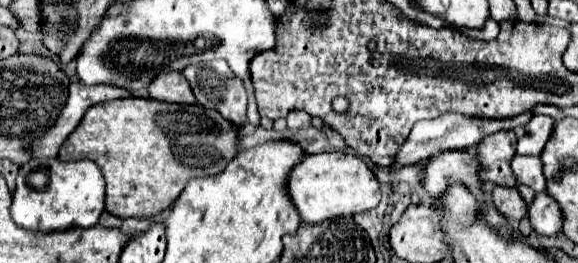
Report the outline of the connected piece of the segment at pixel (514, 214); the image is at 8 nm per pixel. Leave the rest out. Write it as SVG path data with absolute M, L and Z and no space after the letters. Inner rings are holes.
M495 187L491 197L493 197L493 203L495 203L495 209L503 217L521 221L527 215L527 205L525 205L525 201L521 199L521 195L515 187Z

